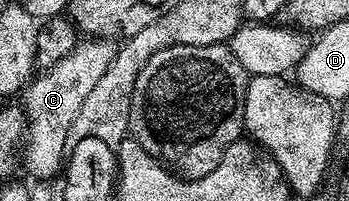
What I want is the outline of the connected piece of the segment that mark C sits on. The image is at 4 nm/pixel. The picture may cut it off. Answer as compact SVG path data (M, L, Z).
M86 38L78 42L73 51L67 53L67 57L63 57L63 61L38 74L24 88L26 91L23 110L31 134L23 149L23 167L26 167L35 178L49 179L57 170L57 174L62 170L67 159L64 153L67 131L71 128L71 123L79 113L79 109L83 107L83 101L86 100L91 89L98 84L99 77L107 72L114 52L115 47L112 42Z

